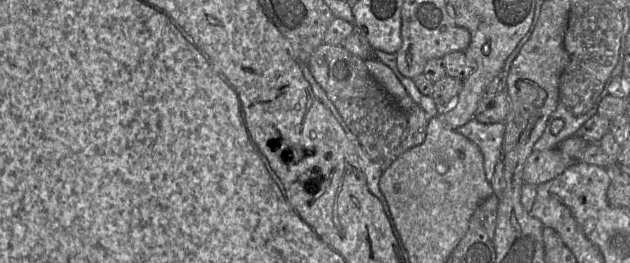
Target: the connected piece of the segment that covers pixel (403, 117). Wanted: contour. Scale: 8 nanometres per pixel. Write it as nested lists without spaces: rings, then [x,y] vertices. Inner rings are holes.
[[[323,43],[312,53],[307,67],[342,116],[348,128],[357,137],[369,158],[379,164],[383,171],[404,152],[424,142],[428,122],[431,118],[427,117],[426,112],[419,105],[414,105],[409,110],[401,108],[370,75],[365,60],[362,58],[351,54],[341,45]]]

